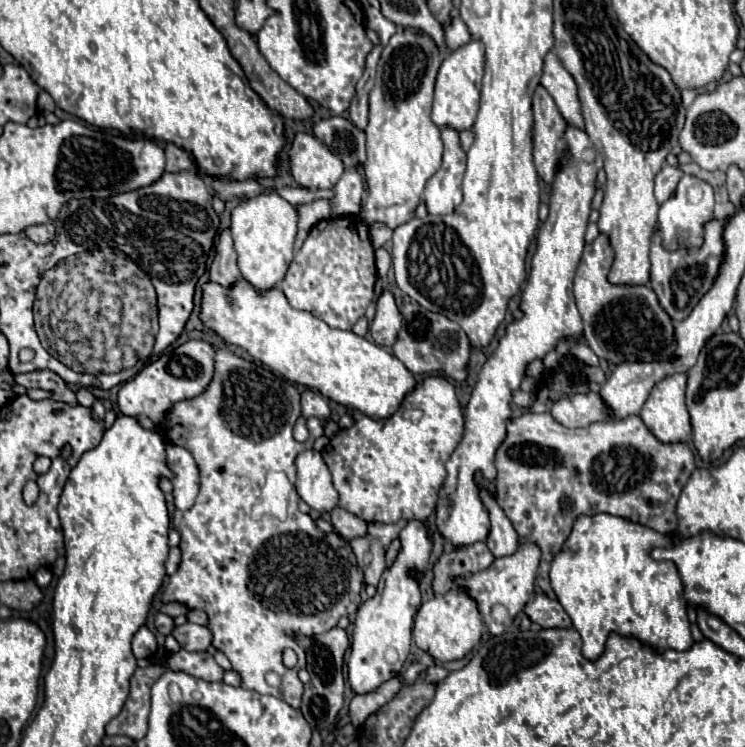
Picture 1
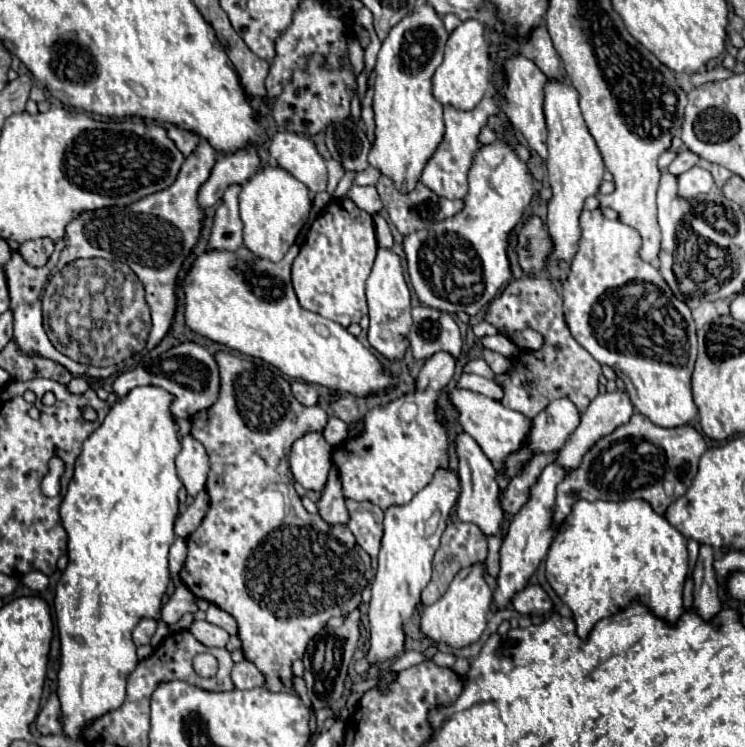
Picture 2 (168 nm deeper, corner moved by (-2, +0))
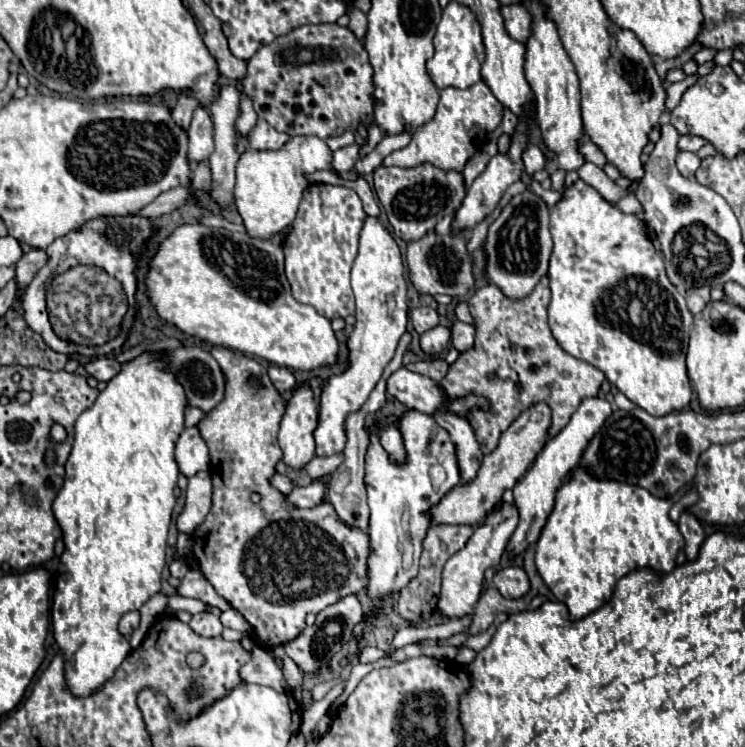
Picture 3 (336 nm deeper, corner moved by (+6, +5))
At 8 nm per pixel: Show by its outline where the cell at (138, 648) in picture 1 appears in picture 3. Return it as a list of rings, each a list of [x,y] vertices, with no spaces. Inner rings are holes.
[[[130,611],[130,613],[126,613],[126,615],[120,619],[118,629],[120,629],[122,635],[132,635],[132,631],[134,631],[138,625],[140,625],[140,613],[138,613],[138,611]]]

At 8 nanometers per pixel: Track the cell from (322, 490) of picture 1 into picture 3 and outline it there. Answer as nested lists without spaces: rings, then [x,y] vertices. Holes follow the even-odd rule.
[[[308,385],[296,387],[288,401],[280,423],[278,443],[284,453],[284,463],[292,469],[304,469],[316,457],[314,431],[318,427],[318,411],[312,389]]]

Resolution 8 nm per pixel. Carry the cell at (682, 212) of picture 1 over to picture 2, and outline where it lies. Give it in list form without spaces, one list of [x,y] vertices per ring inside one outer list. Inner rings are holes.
[[[692,166],[692,170],[686,170],[678,176],[678,190],[682,198],[698,198],[698,194],[710,192],[714,186],[714,178],[708,170],[700,166]]]

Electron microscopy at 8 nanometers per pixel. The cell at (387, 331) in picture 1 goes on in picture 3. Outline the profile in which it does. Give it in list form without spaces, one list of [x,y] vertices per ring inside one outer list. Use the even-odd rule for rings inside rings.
[[[366,217],[360,233],[360,251],[352,267],[352,289],[356,297],[356,325],[348,337],[350,367],[342,375],[330,377],[324,383],[320,399],[320,419],[314,433],[318,457],[330,457],[344,451],[346,415],[358,411],[366,403],[370,391],[382,377],[384,367],[392,361],[396,347],[408,327],[408,297],[400,249],[392,235],[374,217]]]

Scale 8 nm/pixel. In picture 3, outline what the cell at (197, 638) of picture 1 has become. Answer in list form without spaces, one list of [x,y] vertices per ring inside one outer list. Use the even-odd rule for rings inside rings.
[[[198,613],[190,619],[190,629],[202,637],[218,637],[222,633],[222,623],[212,613]]]

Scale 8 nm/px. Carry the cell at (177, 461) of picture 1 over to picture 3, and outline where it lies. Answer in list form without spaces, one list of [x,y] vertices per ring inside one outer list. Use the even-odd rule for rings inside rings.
[[[196,427],[184,429],[178,443],[176,443],[176,463],[178,469],[184,477],[194,477],[198,471],[206,471],[210,467],[210,459],[208,459],[208,447],[202,441],[200,433]]]

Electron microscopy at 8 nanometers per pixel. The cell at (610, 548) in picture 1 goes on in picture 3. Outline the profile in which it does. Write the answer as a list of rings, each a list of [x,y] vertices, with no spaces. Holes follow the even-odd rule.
[[[580,467],[574,471],[572,479],[558,489],[556,505],[536,543],[536,569],[554,597],[568,607],[572,621],[578,621],[608,603],[614,585],[632,569],[648,567],[658,575],[666,575],[676,567],[676,555],[684,547],[684,539],[678,527],[670,521],[668,509],[670,501],[660,501],[646,489],[620,485],[618,481],[596,481]]]

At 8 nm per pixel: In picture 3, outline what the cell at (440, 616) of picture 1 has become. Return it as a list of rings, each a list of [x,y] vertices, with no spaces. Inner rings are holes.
[[[506,503],[506,505],[502,505],[500,511],[490,513],[482,527],[474,529],[474,535],[470,537],[468,545],[464,549],[460,549],[458,553],[454,553],[444,565],[442,587],[440,587],[440,595],[438,595],[438,603],[436,603],[438,613],[442,613],[446,619],[462,619],[474,611],[474,607],[480,599],[480,593],[482,593],[484,571],[488,567],[496,567],[500,563],[504,547],[506,547],[510,535],[514,533],[516,525],[518,525],[518,513],[516,513],[514,505]]]

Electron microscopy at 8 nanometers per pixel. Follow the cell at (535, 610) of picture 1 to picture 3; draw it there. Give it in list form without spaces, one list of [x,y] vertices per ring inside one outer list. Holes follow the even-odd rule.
[[[506,567],[494,575],[496,589],[506,599],[520,599],[526,593],[530,593],[530,581],[524,569],[520,567]]]

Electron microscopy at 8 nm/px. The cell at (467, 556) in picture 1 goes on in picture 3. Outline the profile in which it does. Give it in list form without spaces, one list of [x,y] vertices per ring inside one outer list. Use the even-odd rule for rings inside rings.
[[[432,525],[428,529],[428,535],[424,539],[424,553],[420,557],[420,573],[400,591],[400,599],[398,599],[398,613],[406,621],[420,623],[430,619],[430,615],[436,611],[436,597],[440,593],[442,567],[456,551],[460,551],[468,543],[472,533],[474,533],[474,527],[470,525]]]

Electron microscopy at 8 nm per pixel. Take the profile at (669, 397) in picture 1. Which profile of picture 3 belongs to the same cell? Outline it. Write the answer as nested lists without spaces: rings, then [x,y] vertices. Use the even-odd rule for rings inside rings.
[[[578,181],[564,191],[564,199],[552,209],[550,233],[554,249],[548,269],[552,289],[548,323],[560,347],[598,367],[618,391],[654,417],[688,407],[692,387],[686,375],[686,351],[692,313],[686,307],[686,299],[668,281],[662,257],[644,233],[644,223],[636,215],[620,213],[612,203],[604,201],[594,187]]]

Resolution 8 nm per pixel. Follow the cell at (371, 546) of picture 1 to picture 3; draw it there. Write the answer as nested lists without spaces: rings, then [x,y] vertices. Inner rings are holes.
[[[406,333],[394,359],[388,363],[388,367],[384,369],[384,375],[382,379],[378,381],[378,385],[374,387],[374,391],[370,393],[366,405],[360,409],[360,411],[354,411],[346,417],[344,421],[344,431],[346,431],[346,449],[344,449],[344,463],[330,475],[330,481],[328,481],[328,501],[334,505],[338,517],[348,525],[348,527],[356,527],[360,531],[368,531],[368,495],[366,495],[366,483],[364,483],[364,457],[366,457],[366,451],[368,451],[368,445],[370,445],[370,437],[368,437],[368,431],[366,431],[366,413],[374,413],[378,411],[384,401],[386,401],[386,381],[388,377],[402,367],[402,357],[404,357],[404,349],[410,341],[410,335]]]

